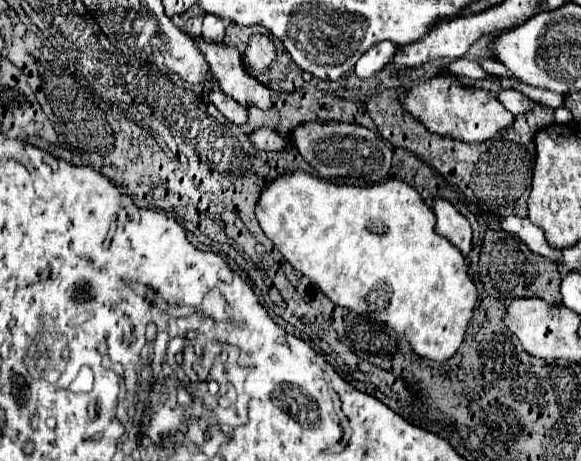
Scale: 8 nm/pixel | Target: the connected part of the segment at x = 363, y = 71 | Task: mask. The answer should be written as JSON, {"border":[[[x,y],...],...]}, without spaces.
{"border":[[[381,41],[377,45],[373,45],[369,51],[365,51],[365,55],[357,61],[355,65],[355,75],[361,79],[361,81],[369,81],[373,79],[379,71],[383,71],[391,61],[393,57],[397,55],[397,45],[389,43],[389,41]]]}

